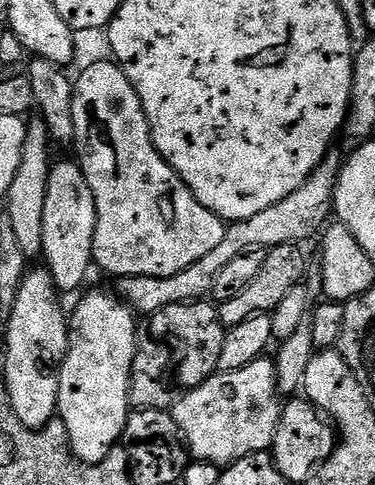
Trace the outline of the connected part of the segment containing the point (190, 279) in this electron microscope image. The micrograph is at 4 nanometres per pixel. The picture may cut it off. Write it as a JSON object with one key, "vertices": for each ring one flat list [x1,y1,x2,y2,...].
{"vertices":[[330,163,323,164,305,181,297,191,288,195,280,203,273,205,268,211,254,215,247,221,233,222,227,228,224,239,220,239,216,251,208,251,204,259,196,259,192,267,180,271,171,277,123,277,117,282,117,296,129,305,138,315,149,315,164,307,173,305,189,305,210,297,212,283,216,283,216,275,236,259,236,255,247,253,249,249,269,251,281,245,298,245,302,241,310,241,319,236,327,228,334,208,334,190,336,188,336,169]]}

